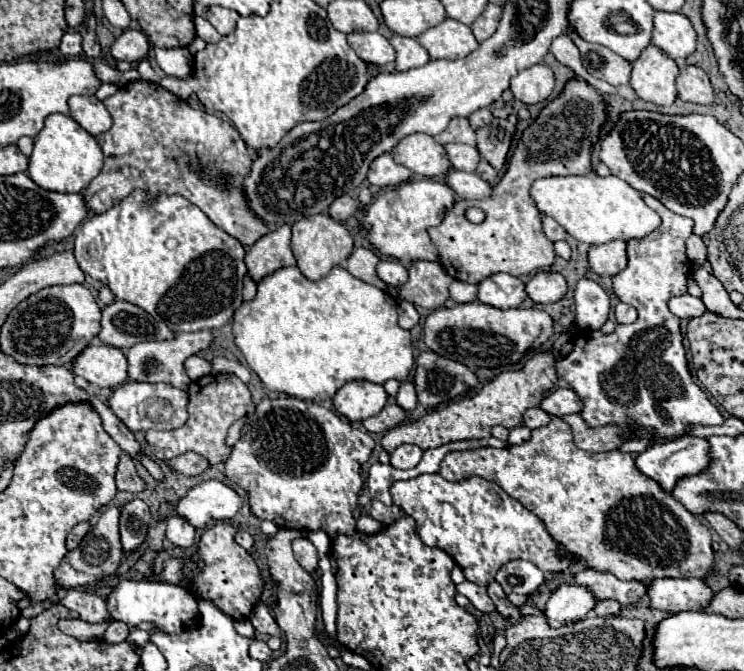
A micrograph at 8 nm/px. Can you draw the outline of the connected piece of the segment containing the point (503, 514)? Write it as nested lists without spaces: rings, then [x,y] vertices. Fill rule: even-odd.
[[[422,474],[412,480],[406,480],[406,482],[394,482],[390,488],[390,494],[394,498],[394,504],[400,506],[406,514],[410,514],[416,520],[416,530],[418,530],[418,536],[422,538],[422,542],[426,546],[434,546],[434,548],[448,552],[456,560],[456,564],[462,568],[466,580],[470,580],[478,586],[490,584],[490,580],[494,580],[496,572],[506,562],[516,560],[516,558],[534,562],[538,568],[542,568],[544,574],[564,572],[566,568],[576,564],[576,558],[572,554],[564,552],[562,544],[558,544],[558,540],[554,540],[546,532],[546,526],[542,524],[542,520],[538,520],[538,516],[534,516],[530,510],[526,510],[514,498],[510,498],[498,484],[488,482],[480,476],[470,476],[462,482],[448,482],[440,474]]]

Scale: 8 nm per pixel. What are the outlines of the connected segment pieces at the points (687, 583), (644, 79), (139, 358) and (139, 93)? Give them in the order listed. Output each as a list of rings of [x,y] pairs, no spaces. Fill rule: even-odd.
[[[662,578],[650,584],[648,596],[652,608],[676,614],[682,610],[704,610],[714,592],[700,578]]]
[[[650,44],[634,62],[630,86],[642,100],[654,102],[658,106],[670,106],[676,100],[674,82],[678,74],[680,70],[676,62],[658,46]]]
[[[198,330],[198,332],[176,332],[174,340],[148,340],[132,346],[126,350],[128,358],[128,374],[132,380],[138,382],[166,382],[174,388],[186,390],[190,386],[190,378],[186,374],[184,362],[192,354],[198,354],[206,350],[214,342],[214,334],[210,330]]]
[[[130,82],[122,86],[104,104],[112,114],[112,128],[96,136],[104,152],[104,168],[84,190],[92,212],[110,210],[134,190],[148,192],[150,198],[160,194],[180,194],[196,204],[218,228],[252,246],[260,236],[270,232],[246,206],[242,180],[250,170],[252,152],[240,138],[240,132],[224,118],[194,110],[186,100],[174,96],[154,82]]]

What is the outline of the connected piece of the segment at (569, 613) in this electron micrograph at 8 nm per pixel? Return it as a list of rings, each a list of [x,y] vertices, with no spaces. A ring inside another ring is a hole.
[[[562,584],[550,596],[544,614],[548,624],[558,628],[586,618],[586,614],[594,608],[596,602],[598,602],[596,596],[586,586]]]

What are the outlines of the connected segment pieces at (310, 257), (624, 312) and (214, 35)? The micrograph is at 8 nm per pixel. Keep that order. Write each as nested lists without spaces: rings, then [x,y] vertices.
[[[314,214],[302,218],[292,226],[292,250],[302,274],[310,280],[320,280],[350,256],[350,252],[354,250],[354,238],[344,224],[332,220],[328,214]]]
[[[618,302],[618,304],[614,306],[614,316],[616,316],[618,324],[630,324],[630,322],[636,322],[638,312],[636,312],[634,306],[630,306],[630,304],[626,304],[626,302]]]
[[[196,16],[196,34],[206,42],[206,44],[216,44],[222,36],[220,36],[220,32],[204,18],[204,16]]]

